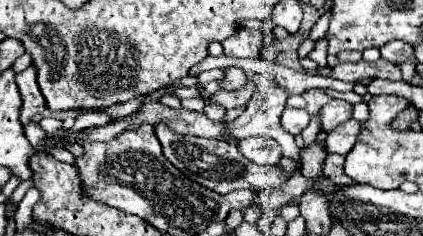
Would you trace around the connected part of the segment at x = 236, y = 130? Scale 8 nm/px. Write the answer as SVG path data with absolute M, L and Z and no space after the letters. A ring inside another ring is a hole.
M252 74L250 80L254 80L254 84L256 84L254 96L246 104L246 110L240 114L240 118L236 118L234 122L228 124L228 134L232 138L236 138L236 140L242 140L242 138L248 138L248 136L270 136L282 146L282 154L292 158L296 162L298 170L300 170L300 162L302 162L300 152L302 150L296 146L294 136L288 134L286 130L282 130L282 126L280 126L280 116L282 116L282 112L286 108L286 100L288 100L290 94L282 86L278 86L276 80L272 76L268 76L268 74Z

